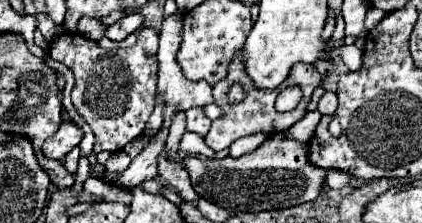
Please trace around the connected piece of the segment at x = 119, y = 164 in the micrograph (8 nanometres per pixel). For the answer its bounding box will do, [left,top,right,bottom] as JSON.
[104,151,131,172]

